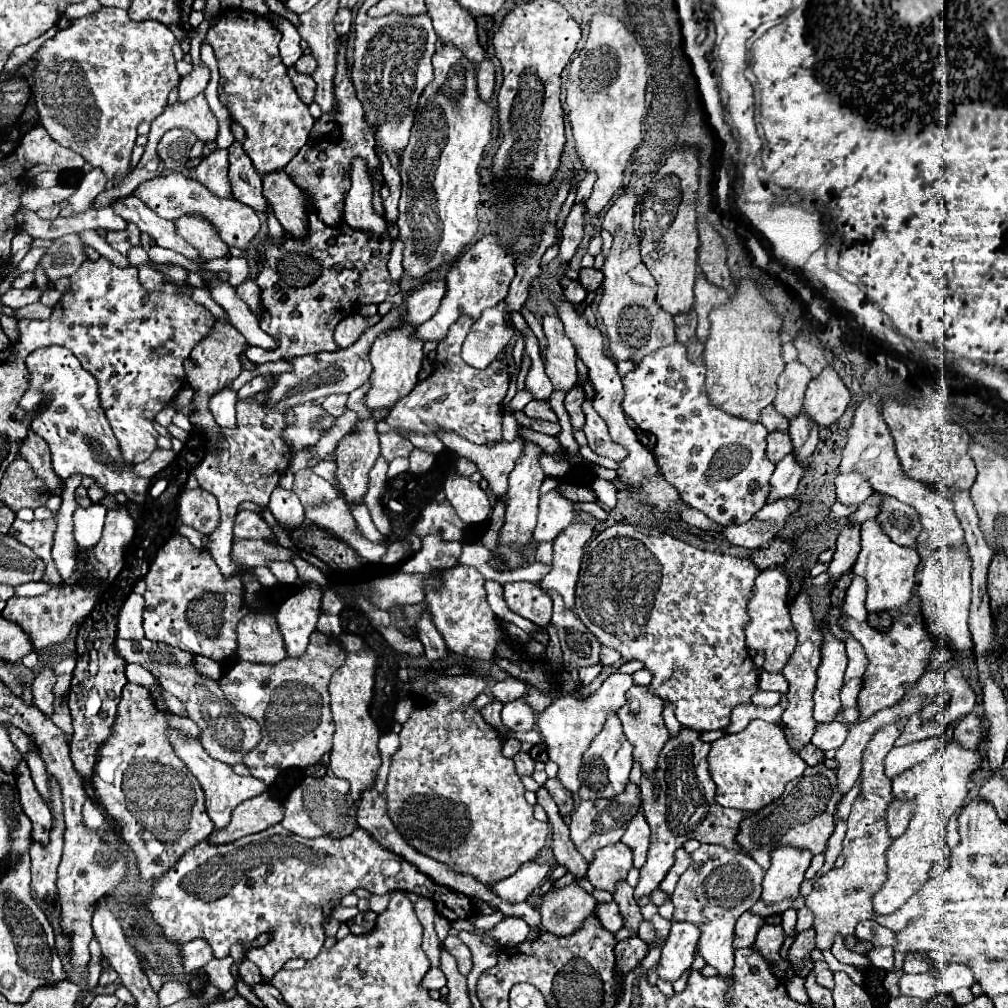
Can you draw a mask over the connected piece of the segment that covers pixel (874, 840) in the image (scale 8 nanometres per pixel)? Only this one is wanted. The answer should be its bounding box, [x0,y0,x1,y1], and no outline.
[807,725,923,951]

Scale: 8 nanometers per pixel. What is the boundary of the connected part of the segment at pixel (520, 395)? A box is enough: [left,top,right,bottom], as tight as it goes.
[511,389,533,411]

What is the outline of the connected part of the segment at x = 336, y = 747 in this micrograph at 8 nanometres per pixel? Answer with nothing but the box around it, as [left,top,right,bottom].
[329,649,381,801]

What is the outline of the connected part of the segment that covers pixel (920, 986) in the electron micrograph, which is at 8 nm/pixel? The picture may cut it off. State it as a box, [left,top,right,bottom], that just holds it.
[899,975,939,1001]

